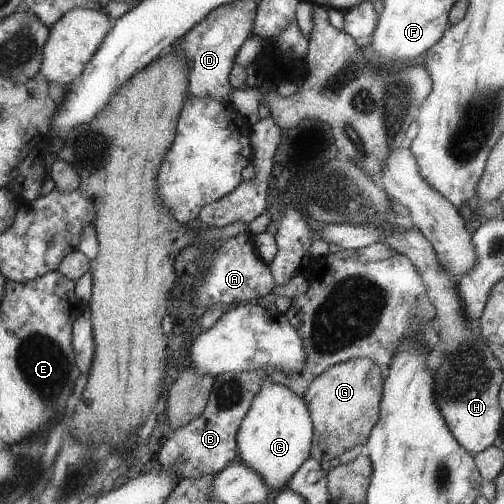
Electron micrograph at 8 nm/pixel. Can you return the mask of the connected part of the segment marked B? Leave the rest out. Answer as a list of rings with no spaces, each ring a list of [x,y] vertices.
[[[254,369],[239,373],[222,373],[215,378],[204,412],[186,426],[171,432],[170,438],[159,448],[158,462],[162,469],[178,472],[180,479],[213,477],[238,454],[236,435],[253,398],[268,378],[269,370]]]

